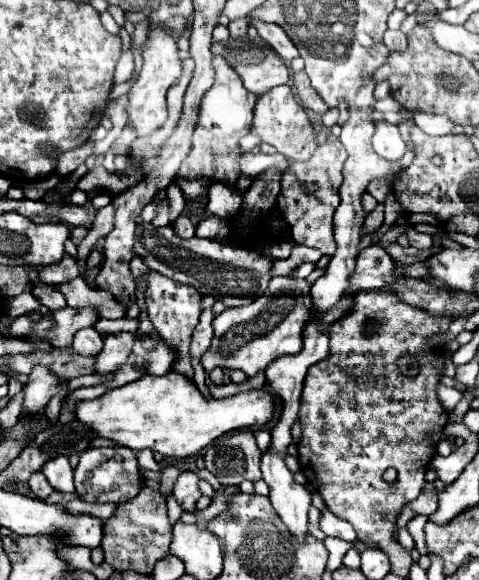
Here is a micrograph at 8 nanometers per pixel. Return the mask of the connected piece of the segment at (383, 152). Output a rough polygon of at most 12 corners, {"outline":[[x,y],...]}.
{"outline":[[376,124],[372,146],[390,162],[400,160],[406,144],[398,126]]}

